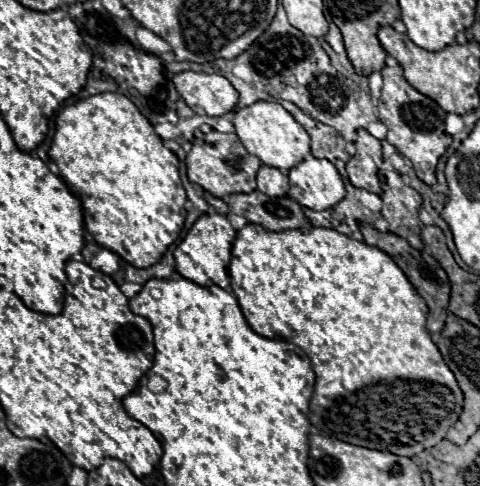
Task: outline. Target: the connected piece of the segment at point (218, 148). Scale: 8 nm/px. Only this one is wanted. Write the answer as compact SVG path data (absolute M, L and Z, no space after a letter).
M210 130L208 134L198 134L192 140L192 148L186 158L188 166L188 178L198 184L200 188L208 190L216 198L228 198L234 192L252 192L256 190L256 172L262 166L262 162L248 154L248 150L242 146L236 134L222 134L216 130Z

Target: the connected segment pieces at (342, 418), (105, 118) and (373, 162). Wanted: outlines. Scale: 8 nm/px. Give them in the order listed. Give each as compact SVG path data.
M246 224L242 230L238 230L234 246L232 246L230 286L232 286L232 292L238 298L238 304L242 308L242 314L244 314L246 322L250 324L250 328L256 334L266 336L266 338L282 338L282 340L294 342L312 360L312 368L314 368L314 374L316 374L316 384L314 384L314 394L312 394L312 400L310 400L308 418L310 418L312 426L316 426L320 430L320 434L324 434L324 436L332 434L342 442L372 448L372 450L382 450L382 452L388 450L392 440L396 440L400 444L410 444L410 440L414 440L414 442L424 444L424 448L430 448L430 446L436 446L446 436L448 428L458 420L458 416L462 412L462 390L460 390L452 370L442 360L440 350L436 348L436 344L432 342L432 338L426 330L428 308L426 308L424 300L420 300L420 296L416 294L416 290L408 282L408 278L404 276L404 272L396 266L396 262L386 252L382 252L380 248L358 242L350 236L344 236L336 230L332 230L332 228L308 226L308 228L296 228L296 230L270 232L270 230L264 230L258 224Z
M106 92L106 94L96 94L96 96L88 96L84 100L78 100L70 106L64 106L58 116L56 116L56 132L54 132L54 138L52 138L52 146L50 146L50 158L58 164L58 170L60 170L60 176L62 180L66 182L66 186L70 190L74 190L74 194L80 198L80 204L82 204L82 214L84 214L84 226L86 230L92 234L92 238L116 252L122 260L126 260L128 264L136 266L136 268L148 268L152 264L156 264L162 254L168 250L170 244L174 244L180 236L180 230L182 230L182 224L186 220L186 210L184 210L184 202L186 202L186 192L184 192L184 186L182 186L182 180L180 180L180 174L178 174L178 158L172 150L168 150L164 146L164 142L160 140L160 136L154 132L152 124L140 114L140 110L122 94L114 94L114 92Z
M360 128L356 132L356 154L348 160L346 164L346 172L350 182L356 188L364 188L368 192L374 194L382 194L380 188L380 180L378 180L378 168L382 164L382 148L380 148L380 140L376 140L372 134L368 134L368 130Z

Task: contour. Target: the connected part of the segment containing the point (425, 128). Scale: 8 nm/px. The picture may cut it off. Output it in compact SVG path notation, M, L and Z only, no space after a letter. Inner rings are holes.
M384 66L380 74L384 78L384 86L382 86L380 102L378 102L378 118L388 128L386 140L398 150L398 154L402 154L414 164L414 172L424 184L434 186L436 184L434 170L436 170L438 158L452 144L452 136L444 128L446 112L432 98L414 90L406 82L400 66L394 66L394 68Z

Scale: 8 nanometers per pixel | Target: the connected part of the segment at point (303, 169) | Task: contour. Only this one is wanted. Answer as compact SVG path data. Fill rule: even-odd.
M312 154L288 172L288 180L288 196L312 210L328 210L346 194L336 166L324 158L314 158Z

